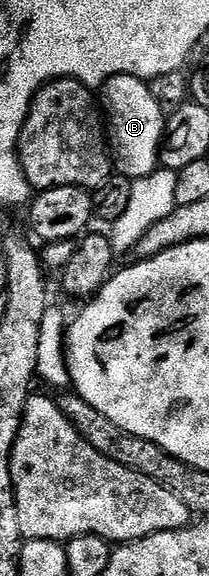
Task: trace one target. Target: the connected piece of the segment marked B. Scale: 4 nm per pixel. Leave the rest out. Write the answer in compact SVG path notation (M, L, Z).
M113 76L101 85L100 104L104 109L114 172L132 182L142 182L138 180L152 175L154 168L159 167L158 151L162 145L162 132L166 128L166 117L162 115L156 98L152 98L149 83L139 76Z

